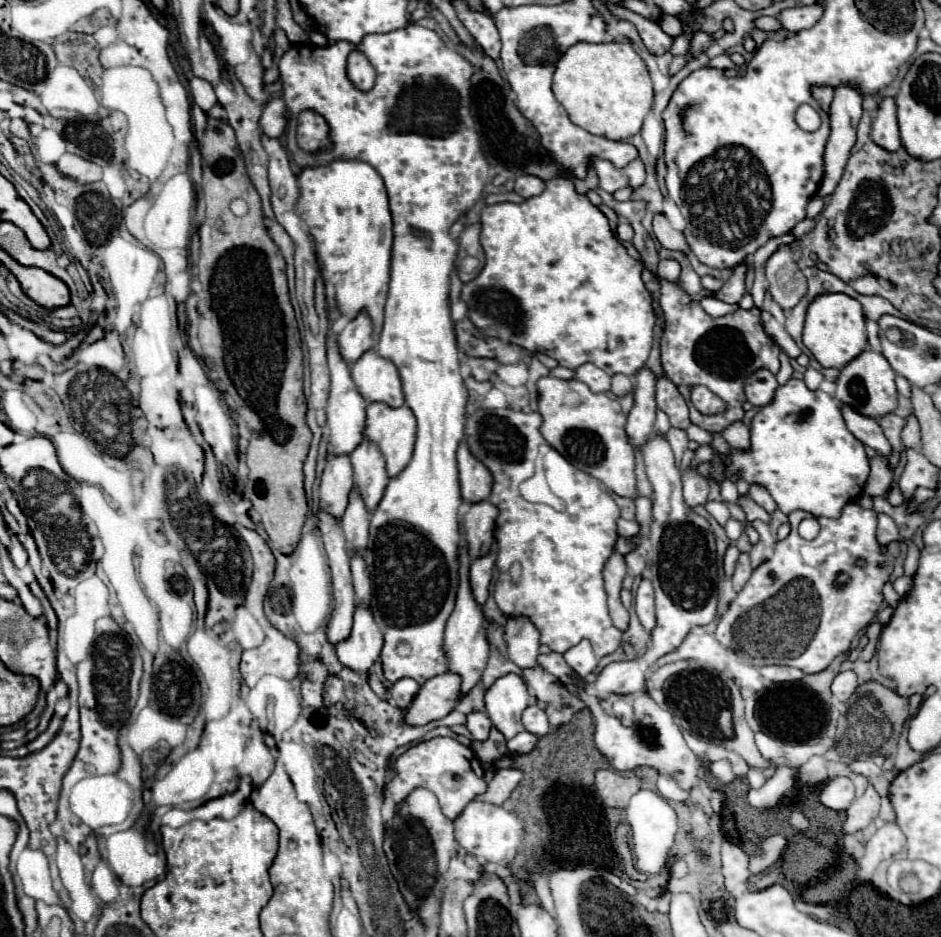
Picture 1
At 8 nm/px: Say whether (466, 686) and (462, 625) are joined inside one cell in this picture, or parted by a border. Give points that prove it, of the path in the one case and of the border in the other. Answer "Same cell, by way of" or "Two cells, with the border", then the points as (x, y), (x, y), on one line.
Same cell, by way of (465, 656)

